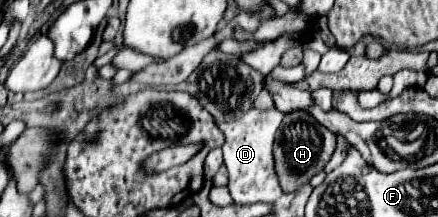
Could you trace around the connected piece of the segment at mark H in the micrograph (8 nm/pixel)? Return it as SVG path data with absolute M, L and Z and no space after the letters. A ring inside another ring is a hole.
M285 113L283 125L275 139L275 169L279 175L279 181L285 191L295 191L301 185L309 183L309 179L323 171L325 163L331 159L335 149L335 135L325 129L317 119L311 119L307 113Z

